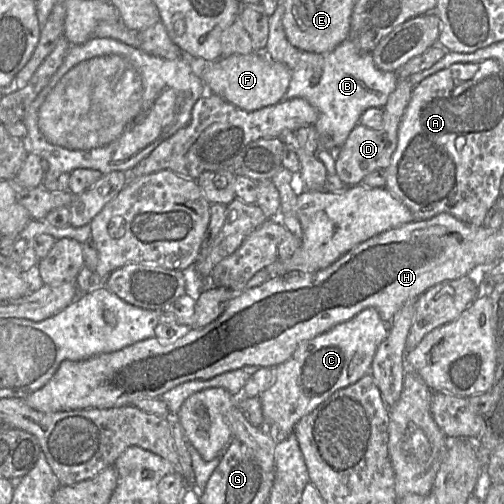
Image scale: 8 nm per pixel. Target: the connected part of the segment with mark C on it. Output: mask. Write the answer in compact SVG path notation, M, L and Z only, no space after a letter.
M368 308L303 342L289 360L274 368L273 384L259 396L268 432L276 440L289 436L300 419L334 392L370 374L375 352L388 333L389 326L380 318L377 310Z

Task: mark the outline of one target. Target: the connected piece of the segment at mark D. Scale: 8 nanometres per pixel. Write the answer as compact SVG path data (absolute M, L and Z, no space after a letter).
M397 78L395 90L388 96L388 100L383 109L382 125L378 129L370 129L361 124L357 124L349 134L344 145L335 150L336 174L348 186L360 185L363 179L375 170L386 169L391 161L392 155L397 146L398 127L405 109L410 101L412 90L407 78Z

